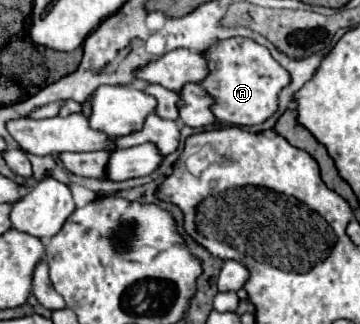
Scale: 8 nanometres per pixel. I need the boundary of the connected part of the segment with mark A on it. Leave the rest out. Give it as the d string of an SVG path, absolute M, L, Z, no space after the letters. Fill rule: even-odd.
M234 37L220 41L206 53L210 75L202 81L202 87L216 99L214 115L220 123L228 125L260 125L278 111L278 95L290 83L288 71L272 59L264 45L252 39Z

